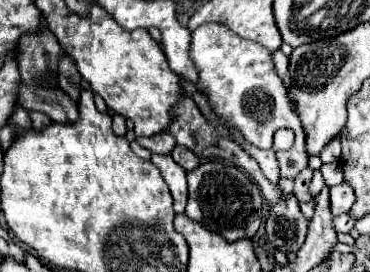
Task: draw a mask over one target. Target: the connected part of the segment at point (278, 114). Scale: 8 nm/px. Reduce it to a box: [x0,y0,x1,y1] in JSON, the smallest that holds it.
[189,22,309,180]

